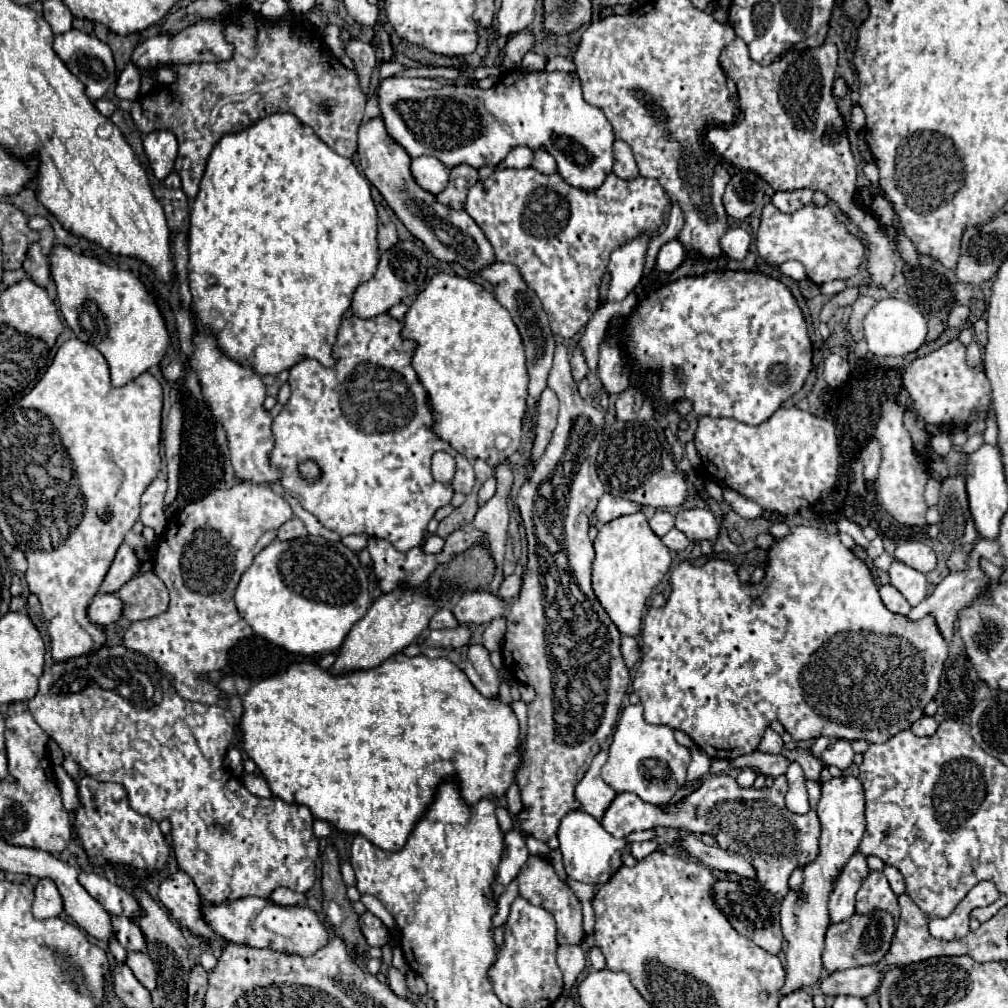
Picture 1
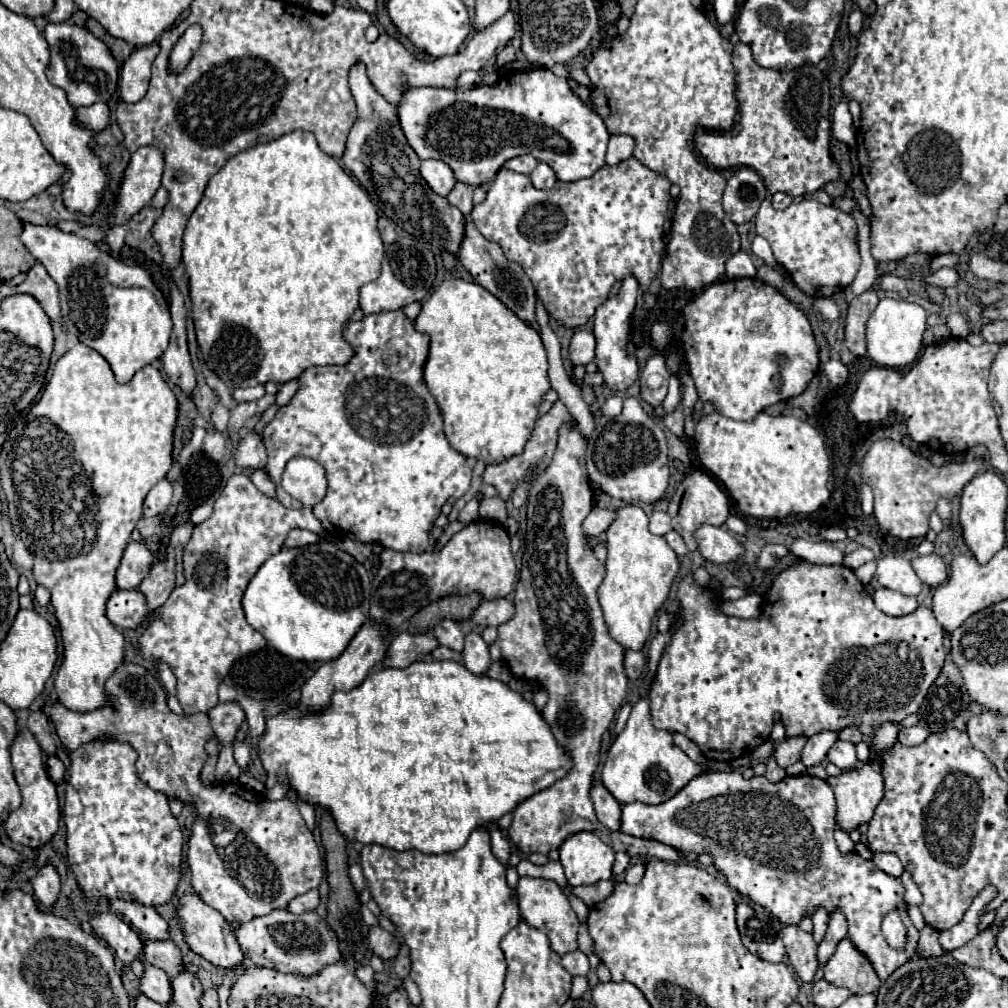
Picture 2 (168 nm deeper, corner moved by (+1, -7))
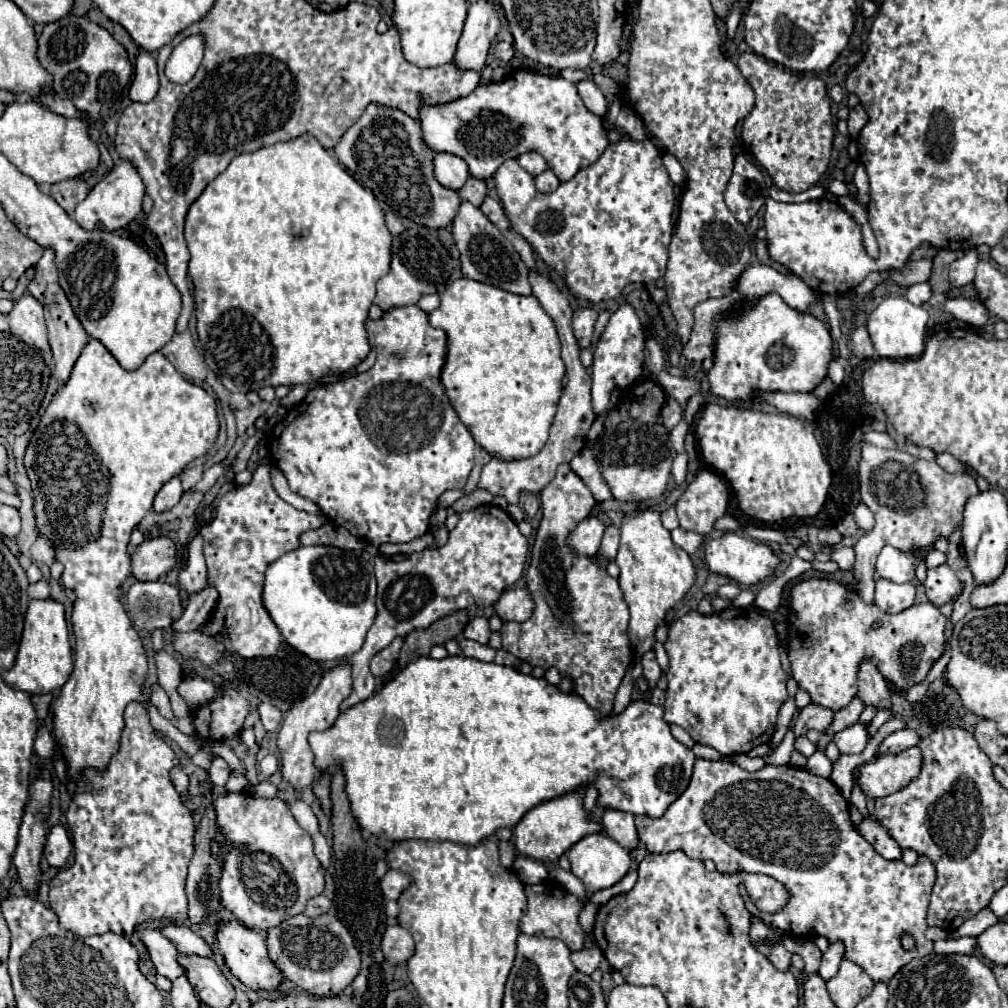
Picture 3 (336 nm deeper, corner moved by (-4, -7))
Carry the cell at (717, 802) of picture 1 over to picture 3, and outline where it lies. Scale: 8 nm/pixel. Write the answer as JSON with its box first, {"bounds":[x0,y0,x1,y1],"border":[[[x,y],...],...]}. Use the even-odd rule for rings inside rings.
{"bounds":[635,759,935,983],"border":[[[697,759],[689,787],[675,803],[669,805],[665,815],[657,819],[637,815],[635,825],[639,839],[651,853],[685,851],[691,859],[715,861],[717,871],[721,873],[761,873],[775,877],[789,891],[785,907],[777,913],[763,913],[749,899],[747,891],[741,891],[751,915],[777,929],[793,933],[799,939],[823,935],[829,941],[845,941],[845,957],[863,967],[875,983],[887,983],[911,959],[933,953],[933,941],[925,939],[925,915],[931,887],[935,883],[935,869],[931,861],[927,857],[919,857],[917,865],[909,867],[903,861],[883,859],[853,827],[849,819],[849,805],[831,779],[817,777],[807,769],[791,765],[765,765],[761,771],[749,773],[735,763]],[[903,933],[915,935],[917,947],[913,951],[905,951],[901,947],[899,937]]]}

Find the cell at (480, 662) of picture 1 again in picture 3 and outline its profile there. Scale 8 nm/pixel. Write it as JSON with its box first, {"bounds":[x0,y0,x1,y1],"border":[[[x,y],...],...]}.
{"bounds":[463,617,491,645],"border":[[[473,617],[473,619],[467,623],[463,635],[465,635],[467,639],[473,639],[473,641],[481,643],[481,645],[487,645],[487,643],[489,643],[489,637],[491,637],[487,619],[485,619],[485,617]]]}

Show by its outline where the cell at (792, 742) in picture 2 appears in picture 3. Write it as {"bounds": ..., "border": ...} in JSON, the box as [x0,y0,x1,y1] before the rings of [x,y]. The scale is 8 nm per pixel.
{"bounds":[793,703,833,737],"border":[[[809,703],[805,709],[801,709],[801,713],[795,717],[793,721],[793,733],[795,737],[803,737],[807,735],[807,731],[815,729],[815,731],[825,731],[829,727],[833,719],[833,711],[813,705]]]}

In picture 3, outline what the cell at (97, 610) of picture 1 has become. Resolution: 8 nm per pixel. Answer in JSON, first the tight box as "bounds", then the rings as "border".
{"bounds":[127,581,181,629],"border":[[[165,581],[133,583],[127,591],[129,619],[139,629],[169,629],[181,617],[181,599],[177,587]]]}

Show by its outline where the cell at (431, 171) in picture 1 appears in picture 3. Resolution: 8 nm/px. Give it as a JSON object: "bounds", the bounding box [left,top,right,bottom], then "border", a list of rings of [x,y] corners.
{"bounds":[433,153,469,191],"border":[[[437,153],[433,163],[435,163],[433,175],[443,187],[459,191],[465,185],[469,173],[467,173],[467,163],[461,157],[449,153]]]}

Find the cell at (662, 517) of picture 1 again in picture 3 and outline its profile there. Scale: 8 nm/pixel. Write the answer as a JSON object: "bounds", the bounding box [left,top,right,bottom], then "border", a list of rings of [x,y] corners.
{"bounds":[661,507,679,531],"border":[[[669,507],[667,511],[661,513],[661,523],[663,523],[663,527],[669,529],[669,531],[673,531],[673,529],[679,527],[679,521],[677,521],[677,515],[675,515],[675,509],[673,509],[673,507]]]}

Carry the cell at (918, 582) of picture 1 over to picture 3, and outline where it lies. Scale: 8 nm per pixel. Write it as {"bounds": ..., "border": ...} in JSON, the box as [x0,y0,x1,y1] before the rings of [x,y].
{"bounds":[877,545,915,583],"border":[[[885,545],[877,557],[877,573],[893,583],[915,581],[915,563],[909,553]]]}

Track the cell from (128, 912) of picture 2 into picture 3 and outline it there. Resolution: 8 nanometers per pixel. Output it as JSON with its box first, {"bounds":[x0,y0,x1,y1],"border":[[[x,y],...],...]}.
{"bounds":[159,923,211,957],"border":[[[167,923],[163,927],[159,927],[161,935],[165,935],[181,953],[187,955],[201,955],[201,957],[211,957],[211,947],[197,937],[189,927],[185,925],[177,925],[177,923]]]}

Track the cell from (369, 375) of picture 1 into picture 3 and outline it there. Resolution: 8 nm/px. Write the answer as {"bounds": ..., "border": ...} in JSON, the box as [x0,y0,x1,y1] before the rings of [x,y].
{"bounds":[269,305,475,547],"border":[[[417,305],[393,307],[389,311],[383,311],[383,315],[379,319],[367,319],[365,329],[367,329],[369,345],[377,353],[375,365],[357,377],[349,377],[349,379],[343,379],[343,381],[333,383],[333,385],[311,389],[307,393],[307,397],[301,401],[301,405],[289,409],[287,417],[283,417],[283,421],[279,421],[273,427],[273,433],[269,439],[269,455],[275,463],[275,467],[279,471],[283,471],[283,475],[287,477],[291,491],[295,491],[297,495],[301,495],[305,499],[311,499],[327,515],[327,519],[331,523],[337,523],[337,527],[345,527],[351,535],[365,539],[367,543],[371,543],[375,547],[379,547],[383,543],[409,543],[409,541],[423,537],[427,533],[429,517],[435,511],[437,499],[441,497],[441,493],[445,493],[449,489],[463,489],[465,487],[467,477],[473,469],[475,441],[473,441],[469,429],[459,421],[459,417],[457,417],[455,409],[451,407],[451,403],[443,391],[443,385],[439,381],[441,367],[445,363],[445,345],[447,345],[445,331],[431,327],[427,321],[427,313],[423,313]]]}

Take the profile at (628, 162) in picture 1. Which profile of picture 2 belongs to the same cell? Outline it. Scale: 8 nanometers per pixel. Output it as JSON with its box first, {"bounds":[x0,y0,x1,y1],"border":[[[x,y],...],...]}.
{"bounds":[606,133,634,163],"border":[[[618,133],[618,135],[610,135],[610,143],[608,143],[608,153],[606,153],[606,163],[620,163],[620,159],[628,159],[628,155],[632,155],[634,151],[634,137]]]}

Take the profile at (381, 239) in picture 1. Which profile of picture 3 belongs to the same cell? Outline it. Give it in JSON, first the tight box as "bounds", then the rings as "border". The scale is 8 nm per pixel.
{"bounds":[385,211,403,235],"border":[[[389,211],[385,215],[385,221],[387,221],[387,229],[391,231],[391,235],[399,235],[403,231],[403,223],[401,223],[401,217],[395,213],[395,211]]]}

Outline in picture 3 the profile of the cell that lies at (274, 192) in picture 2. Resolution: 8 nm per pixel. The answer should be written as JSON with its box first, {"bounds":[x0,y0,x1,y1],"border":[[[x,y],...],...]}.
{"bounds":[185,135,391,393],"border":[[[301,135],[287,143],[275,143],[271,147],[261,147],[253,153],[237,155],[229,167],[219,173],[199,195],[199,199],[191,205],[187,219],[185,219],[185,241],[191,253],[189,259],[189,277],[193,281],[193,297],[195,301],[195,317],[199,345],[209,369],[219,377],[231,393],[249,393],[259,391],[267,385],[299,385],[319,379],[329,373],[343,373],[355,365],[359,365],[369,349],[367,333],[365,333],[365,319],[367,311],[375,297],[375,283],[379,277],[389,273],[391,261],[391,233],[385,227],[383,211],[371,191],[361,187],[345,167],[333,157],[315,137]]]}

